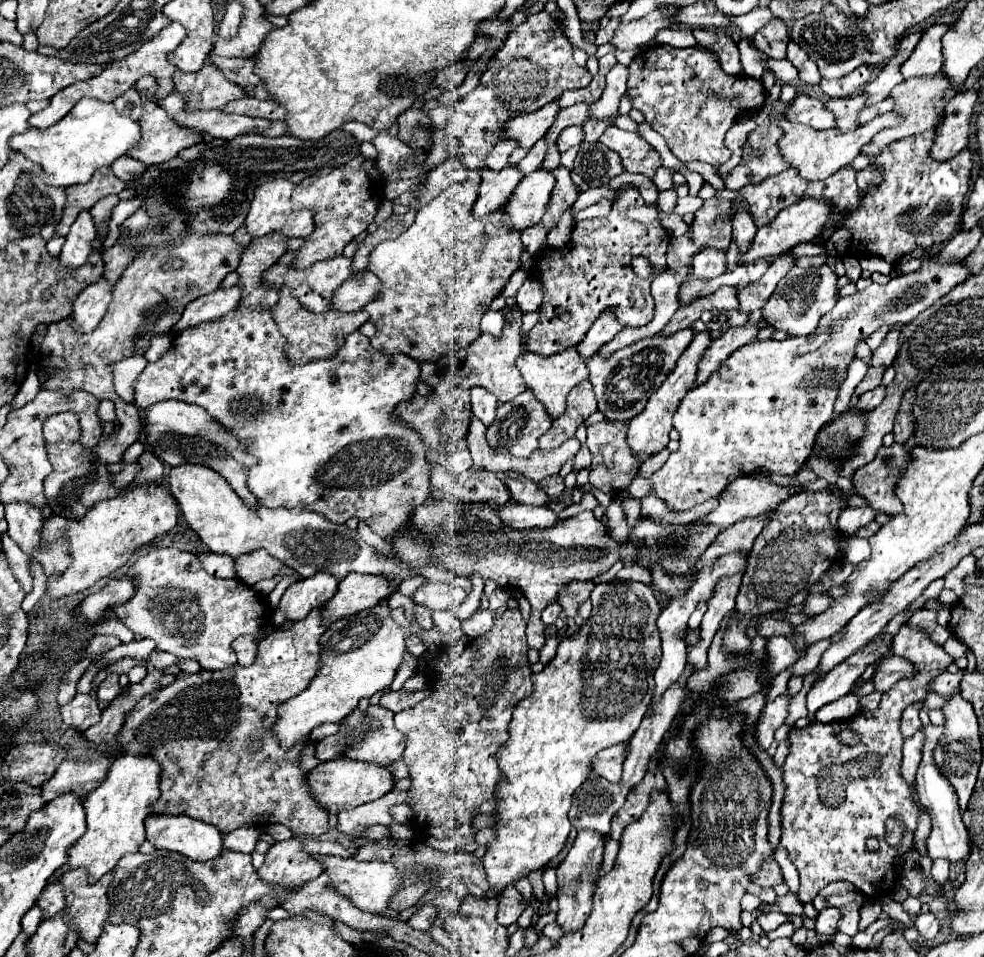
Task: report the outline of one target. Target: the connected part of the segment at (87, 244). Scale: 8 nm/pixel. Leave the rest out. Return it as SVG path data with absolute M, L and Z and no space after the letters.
M82 211L78 219L72 223L70 233L66 235L66 243L62 247L62 253L58 255L58 261L62 261L66 269L76 271L94 253L94 247L92 247L94 239L96 239L94 221L88 211Z

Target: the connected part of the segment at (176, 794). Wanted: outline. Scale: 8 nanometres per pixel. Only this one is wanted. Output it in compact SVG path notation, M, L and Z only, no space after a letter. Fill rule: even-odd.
M316 607L310 611L310 615L302 621L296 621L292 623L290 629L274 629L270 635L266 635L260 643L258 643L258 651L256 651L256 661L250 665L250 667L242 667L242 665L234 665L234 667L228 667L228 669L222 669L222 671L200 671L196 675L190 675L190 673L180 673L176 675L176 681L168 687L162 687L162 689L156 689L154 693L146 695L144 699L138 701L138 705L134 707L134 711L128 713L126 717L126 723L122 727L122 735L118 737L120 745L122 745L122 753L146 753L146 755L152 755L158 759L158 763L162 765L162 777L160 777L160 799L152 805L152 811L154 813L162 813L162 815L188 815L188 817L196 817L200 821L206 821L206 823L212 823L216 825L222 833L230 833L234 829L238 829L240 825L246 825L246 823L282 823L286 827L292 829L292 833L306 833L306 835L314 835L314 837L320 837L328 831L328 811L324 807L318 805L318 801L314 801L312 793L310 793L310 783L308 783L308 773L300 769L300 751L302 747L306 745L308 737L302 737L298 743L294 743L290 749L282 749L280 747L280 741L278 737L274 737L272 733L272 725L276 723L278 719L278 705L282 705L284 701L292 699L294 695L300 695L308 685L310 681L316 677L316 671L318 671L318 661L320 661L320 653L318 653L318 639L326 633L326 625L324 625L324 617L322 617L322 609L324 607ZM252 737L258 737L262 739L262 749L258 753L250 753L246 749L246 743L248 739Z

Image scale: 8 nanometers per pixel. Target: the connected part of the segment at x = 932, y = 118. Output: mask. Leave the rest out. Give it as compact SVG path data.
M936 73L936 77L914 77L914 79L908 79L908 81L902 81L900 85L896 85L894 89L892 89L892 97L894 97L894 109L896 111L900 111L906 119L904 119L904 123L900 123L898 127L894 127L894 129L886 129L886 131L880 131L874 139L872 139L872 143L870 145L866 145L864 149L862 149L862 153L866 153L866 155L876 155L876 153L880 153L890 141L896 141L896 139L902 139L902 137L912 137L912 135L916 135L916 133L922 133L922 131L926 131L926 129L932 129L932 127L936 127L936 125L940 125L942 121L944 121L944 115L938 115L936 113L936 103L942 99L942 93L946 93L946 89L950 87L950 81L946 81L946 77L942 77L942 73Z

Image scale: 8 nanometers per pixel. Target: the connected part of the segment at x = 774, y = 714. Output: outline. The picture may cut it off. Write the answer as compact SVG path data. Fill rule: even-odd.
M782 693L782 695L778 695L774 701L770 701L770 703L764 707L762 717L760 717L760 721L758 721L758 731L756 731L758 743L760 743L764 749L768 749L770 743L774 741L774 731L784 723L784 719L786 719L786 715L788 715L788 705L790 705L792 699L794 699L792 695Z

